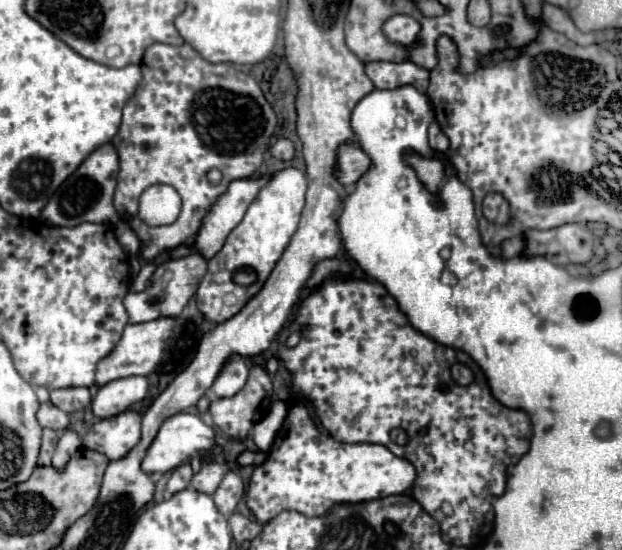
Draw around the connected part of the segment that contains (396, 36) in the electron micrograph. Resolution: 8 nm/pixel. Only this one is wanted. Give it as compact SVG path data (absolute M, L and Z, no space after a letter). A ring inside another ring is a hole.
M392 16L386 24L384 24L384 34L392 40L392 42L398 42L398 44L410 44L416 40L418 36L418 30L420 30L420 24L410 18L410 16Z

